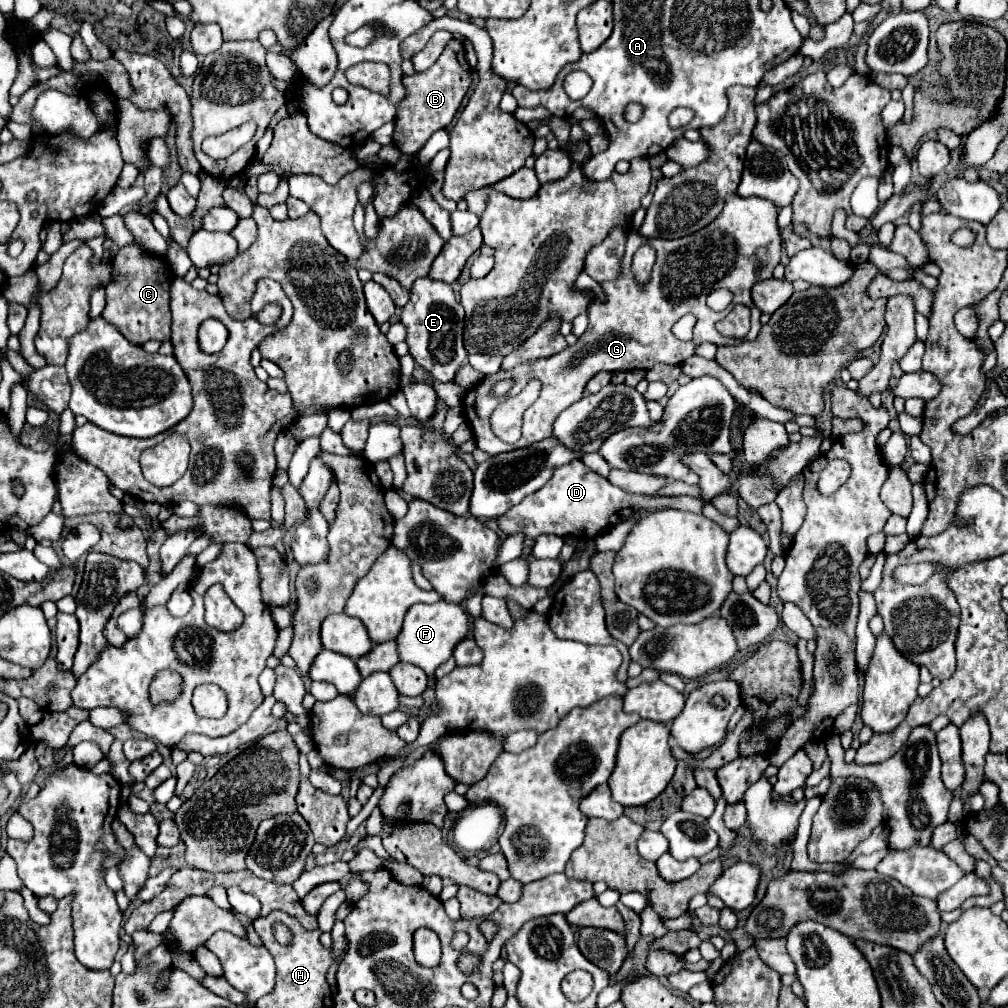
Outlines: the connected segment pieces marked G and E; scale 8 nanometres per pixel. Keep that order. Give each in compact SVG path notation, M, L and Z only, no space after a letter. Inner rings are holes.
M738 194L728 196L724 210L720 216L704 226L702 230L676 238L676 240L664 240L664 238L646 238L640 236L638 230L630 230L626 238L626 250L620 260L620 276L614 282L602 282L600 288L604 292L604 300L598 300L598 294L590 290L592 300L588 304L588 328L578 338L574 346L568 346L556 356L536 360L532 364L518 366L510 372L500 372L488 376L482 384L474 386L464 396L464 410L466 420L472 426L474 438L478 442L478 448L484 452L496 456L500 452L510 452L516 448L532 446L544 438L552 436L552 424L556 416L578 402L584 396L586 384L592 376L596 376L602 370L634 370L642 368L648 370L654 364L682 364L686 358L690 358L698 344L710 342L716 346L726 346L728 338L724 338L718 330L714 330L714 324L728 314L724 312L712 312L706 306L706 298L716 288L728 288L734 294L734 304L746 304L752 310L752 328L746 342L754 340L760 330L760 310L754 306L750 290L756 282L772 278L772 270L776 264L780 264L782 254L782 238L778 232L778 208L764 200L764 198L742 198ZM640 244L650 244L658 252L658 260L652 270L652 278L644 288L638 288L632 280L630 262ZM684 314L696 314L698 322L694 328L694 338L690 342L682 342L672 334L672 326L684 316ZM502 378L514 378L514 386L510 388L508 396L516 396L530 378L538 378L542 382L540 398L526 410L524 414L524 426L522 426L522 438L516 444L506 444L494 436L490 430L490 414L500 404L500 398L492 394L492 386Z
M430 278L416 280L410 294L410 302L402 308L400 314L400 322L406 326L406 342L410 346L410 354L430 376L440 382L452 382L468 356L462 340L464 308L456 300L450 284Z

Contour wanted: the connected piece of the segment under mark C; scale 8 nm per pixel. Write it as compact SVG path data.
M138 242L122 246L112 260L112 280L106 286L106 308L102 316L116 324L128 340L144 344L148 340L170 340L170 280L174 272L160 254L144 250Z

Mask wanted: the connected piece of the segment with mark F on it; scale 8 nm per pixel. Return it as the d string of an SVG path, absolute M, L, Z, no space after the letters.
M442 600L434 604L414 604L404 618L400 636L396 638L400 660L420 666L428 676L435 680L436 668L452 656L456 644L466 638L468 630L470 630L468 614L460 604L450 604Z

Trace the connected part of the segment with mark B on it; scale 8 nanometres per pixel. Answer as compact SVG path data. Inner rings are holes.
M450 40L446 44L444 52L440 54L440 58L434 62L434 66L430 66L426 72L420 72L418 76L416 74L404 76L402 84L406 88L406 96L396 106L394 144L400 148L402 154L414 156L436 130L446 128L452 122L464 94L468 92L468 88L472 84L472 74L470 74L470 66L464 58L462 42Z

